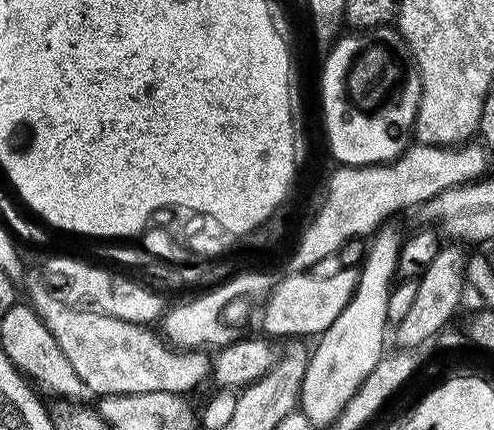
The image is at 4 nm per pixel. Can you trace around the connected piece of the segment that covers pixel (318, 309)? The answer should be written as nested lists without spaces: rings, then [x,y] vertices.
[[[341,268],[337,274],[328,279],[315,279],[311,271],[289,273],[282,281],[278,280],[264,298],[265,306],[261,309],[262,334],[273,337],[293,337],[289,339],[312,338],[320,335],[339,319],[339,311],[347,307],[351,295],[357,286],[356,268]]]

